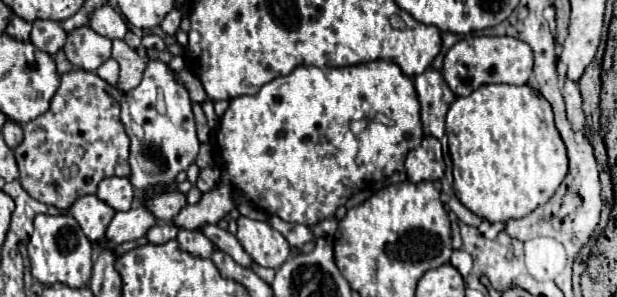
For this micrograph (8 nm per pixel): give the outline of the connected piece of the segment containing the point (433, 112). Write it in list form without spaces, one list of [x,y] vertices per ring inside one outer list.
[[[431,67],[415,77],[415,89],[421,103],[421,121],[425,135],[441,139],[446,134],[445,115],[449,105],[455,101],[455,95],[447,87],[443,75]]]

